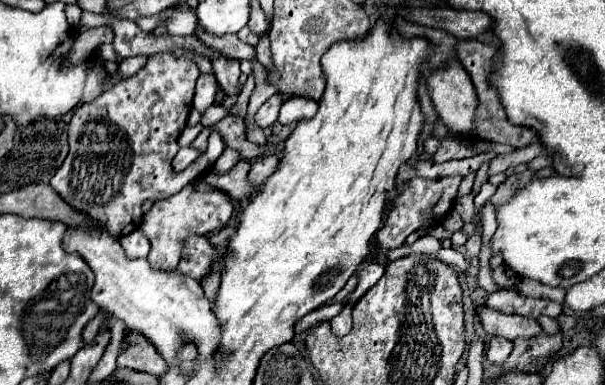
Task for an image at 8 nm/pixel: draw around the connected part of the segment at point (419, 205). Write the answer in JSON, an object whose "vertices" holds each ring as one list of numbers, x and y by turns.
{"vertices":[[451,175,451,177,441,177,441,179,421,179,421,177,409,179,405,189,391,203,391,211,387,215,385,225,377,231,375,243,381,249,399,249,405,243,407,235,417,231,425,221,431,225,439,223,439,219,443,219,453,209,459,183,461,183,461,175]]}

